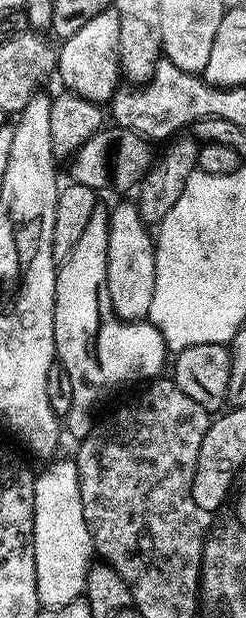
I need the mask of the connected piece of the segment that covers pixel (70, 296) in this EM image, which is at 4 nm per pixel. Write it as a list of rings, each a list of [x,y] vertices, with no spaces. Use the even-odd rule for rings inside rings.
[[[94,206],[89,212],[87,229],[83,229],[79,241],[75,241],[75,249],[57,267],[57,284],[55,285],[55,349],[56,362],[67,369],[67,377],[71,377],[71,409],[67,416],[67,431],[74,435],[77,441],[88,437],[95,426],[92,419],[97,402],[108,393],[112,387],[125,383],[138,375],[144,381],[152,381],[166,370],[167,348],[159,329],[155,329],[148,321],[137,321],[126,324],[120,331],[116,327],[113,307],[109,304],[107,289],[107,241],[109,240],[109,211],[106,208]]]

